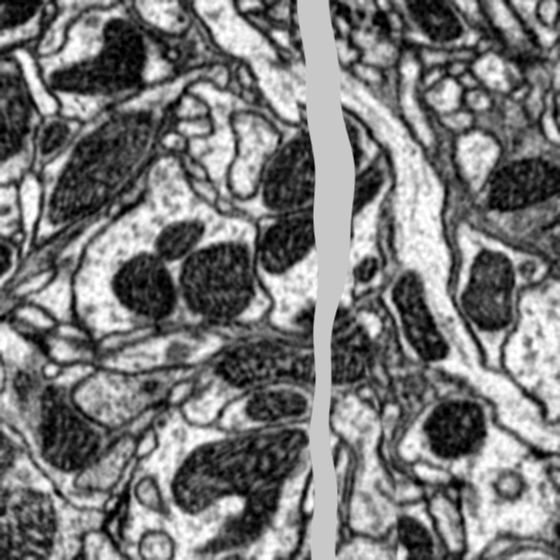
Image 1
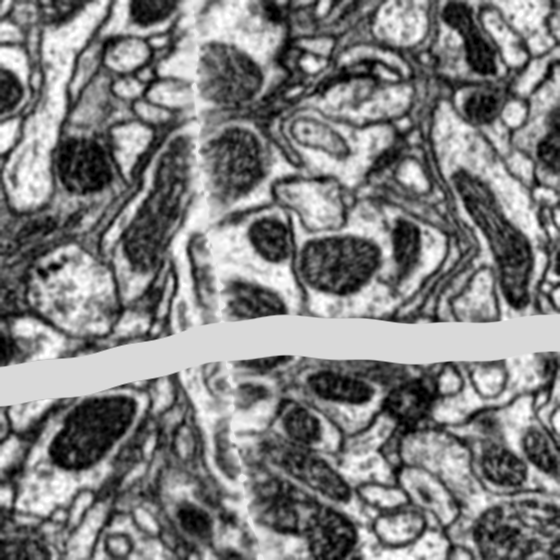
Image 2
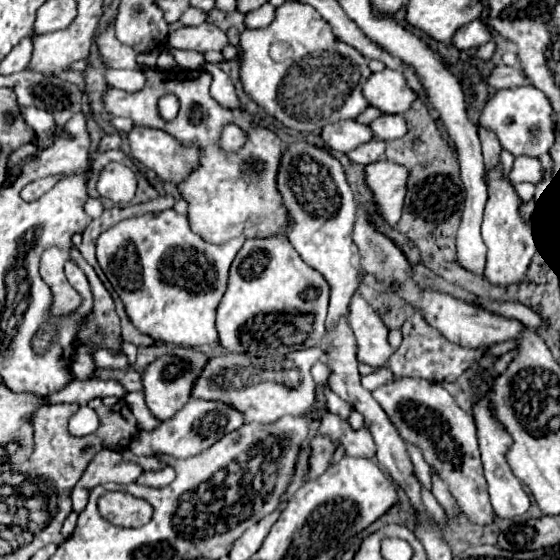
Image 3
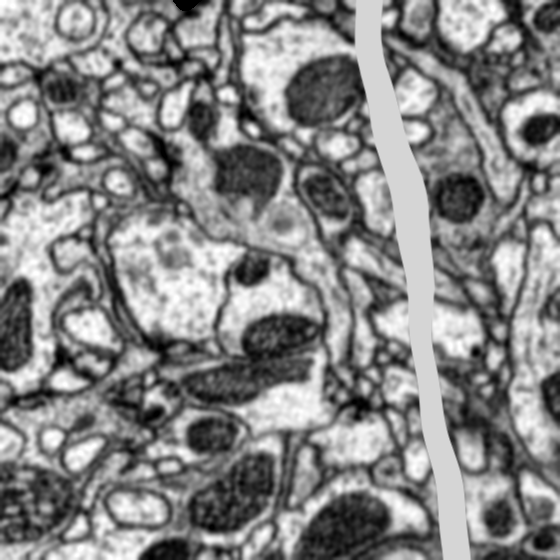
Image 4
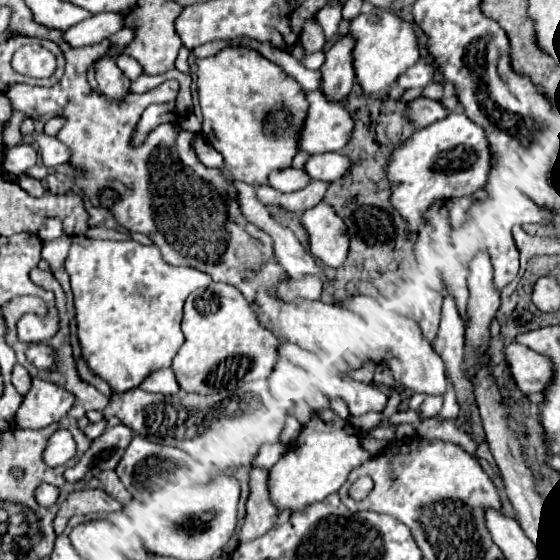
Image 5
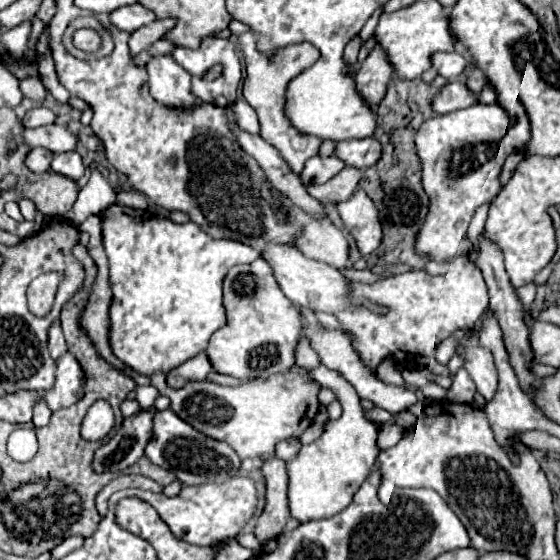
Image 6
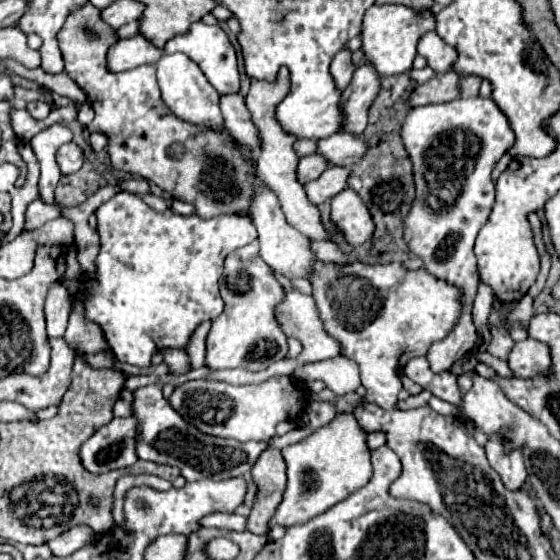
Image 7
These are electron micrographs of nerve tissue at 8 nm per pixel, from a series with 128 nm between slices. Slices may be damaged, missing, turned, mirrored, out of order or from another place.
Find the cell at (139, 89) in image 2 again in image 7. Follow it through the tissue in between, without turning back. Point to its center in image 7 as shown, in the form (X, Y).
(343, 149)

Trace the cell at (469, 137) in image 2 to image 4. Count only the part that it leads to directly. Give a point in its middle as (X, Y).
(15, 342)

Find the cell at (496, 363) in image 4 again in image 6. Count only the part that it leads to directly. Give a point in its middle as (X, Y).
(463, 390)

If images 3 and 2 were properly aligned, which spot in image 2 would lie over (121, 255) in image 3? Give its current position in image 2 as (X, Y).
(411, 251)

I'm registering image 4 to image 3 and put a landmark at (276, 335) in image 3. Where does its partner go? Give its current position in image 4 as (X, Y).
(289, 335)

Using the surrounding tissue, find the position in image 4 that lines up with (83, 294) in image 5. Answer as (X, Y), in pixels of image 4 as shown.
(118, 263)

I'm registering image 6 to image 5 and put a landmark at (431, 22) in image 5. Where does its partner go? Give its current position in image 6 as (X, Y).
(482, 6)

